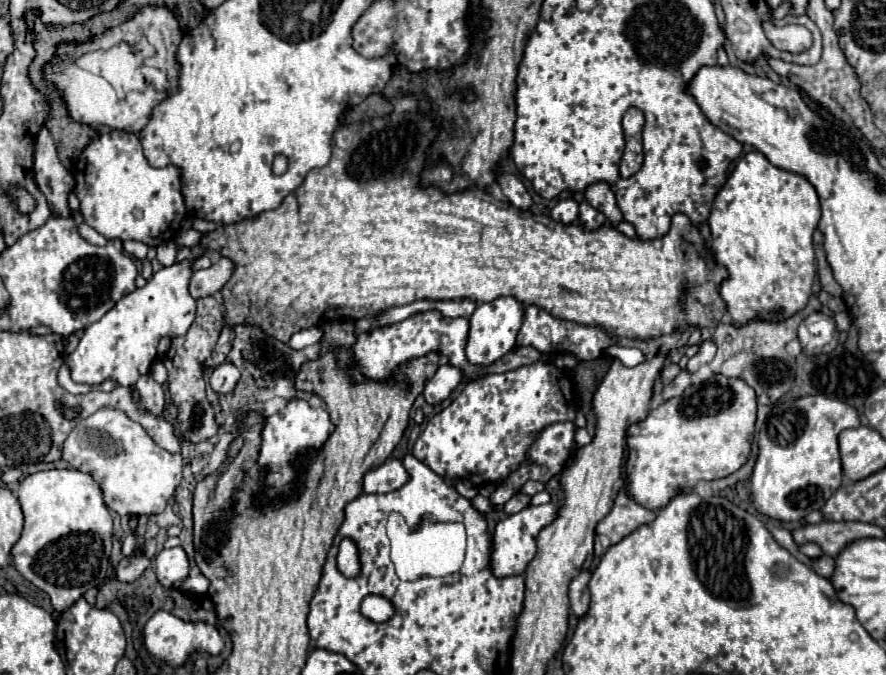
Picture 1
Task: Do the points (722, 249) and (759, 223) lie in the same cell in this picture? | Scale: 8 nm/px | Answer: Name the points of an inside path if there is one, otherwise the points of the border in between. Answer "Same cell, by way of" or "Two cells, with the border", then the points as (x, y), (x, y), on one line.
Same cell, by way of (730, 228), (747, 227)

